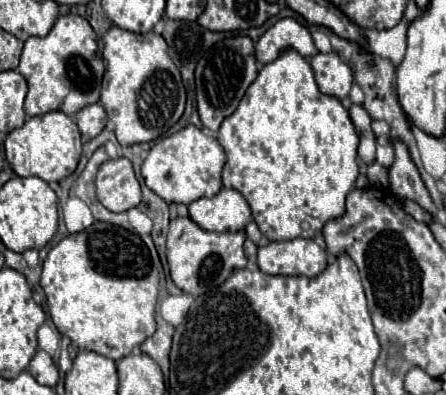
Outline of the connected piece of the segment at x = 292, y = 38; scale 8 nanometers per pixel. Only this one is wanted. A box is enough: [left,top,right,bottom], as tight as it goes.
[255,18,317,64]

